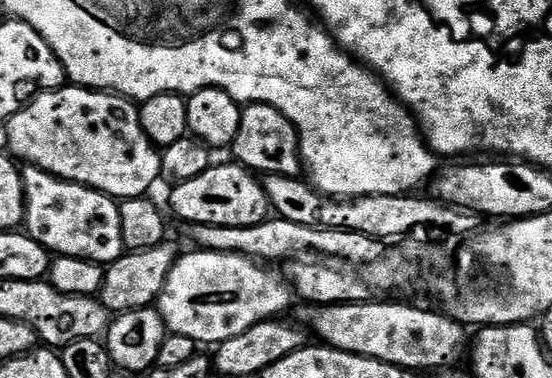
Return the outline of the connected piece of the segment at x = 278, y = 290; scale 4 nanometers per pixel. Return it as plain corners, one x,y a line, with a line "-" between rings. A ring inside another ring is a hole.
212,249
187,253
176,260
169,271
165,287
161,291
157,308
163,317
168,330
177,335
185,335
185,339
193,339
200,346
218,347
225,339
233,339
233,335
241,335
241,331
249,331
262,321
278,318
291,305
293,289
286,280
283,281
275,273
266,269
266,264
256,258
241,253
218,253

